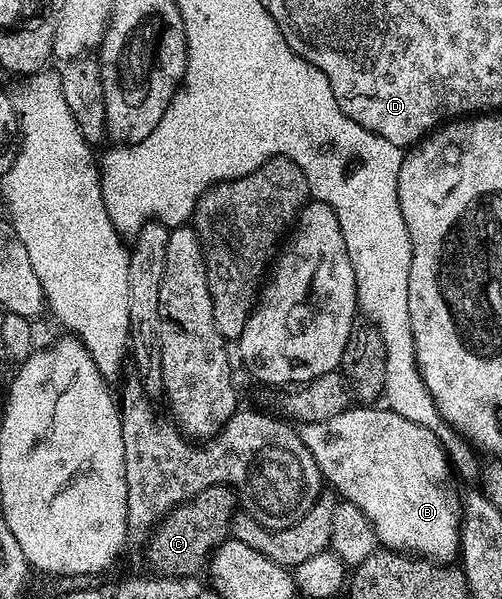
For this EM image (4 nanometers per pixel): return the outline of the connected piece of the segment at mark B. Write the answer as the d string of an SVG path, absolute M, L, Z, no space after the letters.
M351 407L345 409L340 415L335 415L332 419L321 421L320 423L308 423L302 425L300 432L304 447L312 451L312 457L320 467L325 484L334 489L338 489L337 496L344 501L351 501L360 511L364 511L366 518L372 523L374 533L378 536L379 542L387 549L396 549L399 553L417 554L419 557L425 557L429 560L439 563L450 563L459 556L460 553L460 497L454 494L446 486L446 480L452 477L452 465L446 456L446 450L436 434L428 431L428 427L420 427L420 423L412 423L412 419L404 419L401 411L394 413L390 409L374 409L378 407Z

